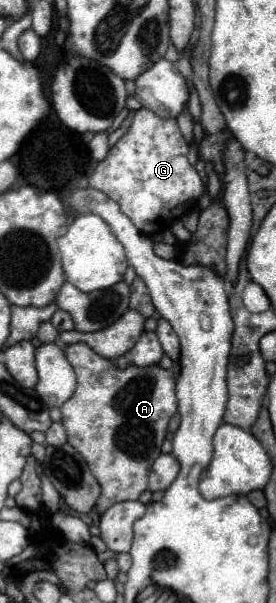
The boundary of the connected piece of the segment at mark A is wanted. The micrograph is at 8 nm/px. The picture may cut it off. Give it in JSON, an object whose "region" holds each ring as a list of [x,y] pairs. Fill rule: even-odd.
{"region":[[[71,344],[65,348],[69,364],[77,374],[77,390],[75,394],[61,406],[63,420],[61,424],[67,430],[69,444],[83,456],[89,464],[89,470],[101,484],[101,496],[97,500],[97,510],[103,514],[109,506],[123,500],[139,500],[141,492],[147,490],[147,476],[153,460],[161,454],[161,444],[167,434],[167,422],[177,412],[175,398],[175,372],[165,370],[159,364],[153,366],[135,366],[117,368],[113,362],[101,358],[85,344]]]}

